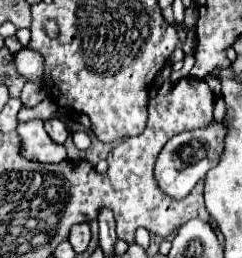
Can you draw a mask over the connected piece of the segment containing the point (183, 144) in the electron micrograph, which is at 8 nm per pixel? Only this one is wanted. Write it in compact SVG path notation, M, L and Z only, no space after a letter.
M218 121L218 135L202 133L202 131L198 131L198 133L190 131L186 135L172 137L156 161L156 181L158 181L160 189L164 193L172 195L174 199L186 197L194 189L194 185L200 179L204 179L212 167L218 165L220 155L224 151L224 137L226 137L226 123L224 121Z

